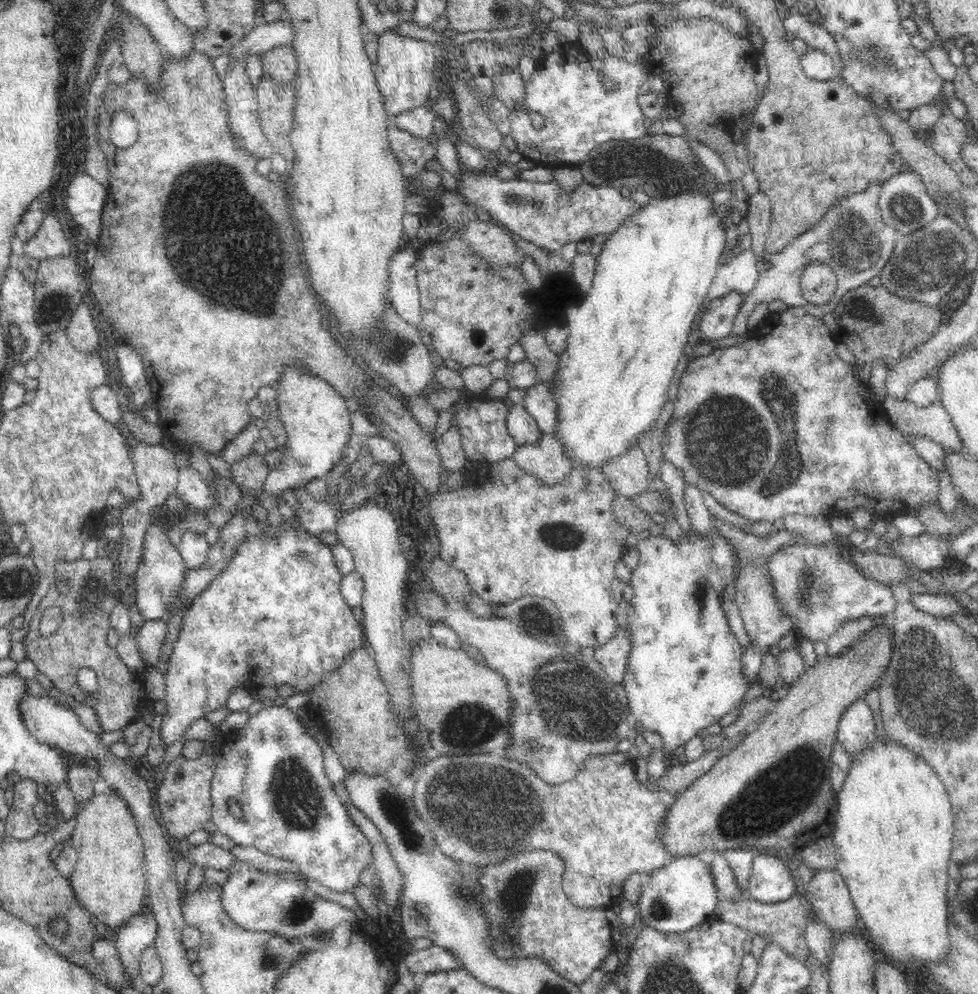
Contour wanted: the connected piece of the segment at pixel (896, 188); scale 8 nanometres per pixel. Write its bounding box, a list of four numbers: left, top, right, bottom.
[879,168,939,235]

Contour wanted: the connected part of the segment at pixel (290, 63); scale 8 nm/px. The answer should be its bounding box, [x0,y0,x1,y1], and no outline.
[262,46,298,82]

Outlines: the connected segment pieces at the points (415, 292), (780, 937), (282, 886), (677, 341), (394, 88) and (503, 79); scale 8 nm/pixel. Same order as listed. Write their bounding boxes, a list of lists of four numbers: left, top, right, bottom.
[[388,247,422,328],[712,894,812,962],[221,859,359,938],[552,189,725,469],[373,30,448,117],[494,68,526,110]]

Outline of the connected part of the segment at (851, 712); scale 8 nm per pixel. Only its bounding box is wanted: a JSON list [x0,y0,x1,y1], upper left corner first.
[837,699,875,757]

